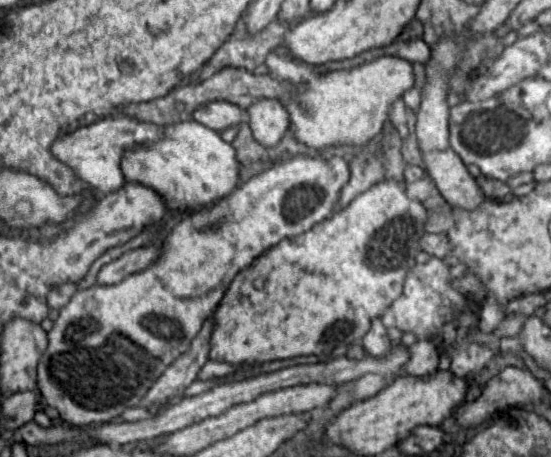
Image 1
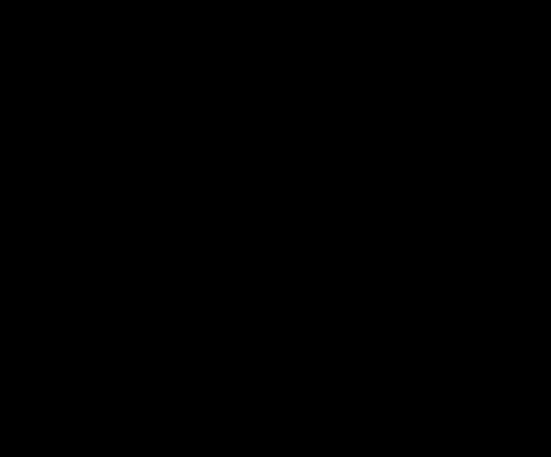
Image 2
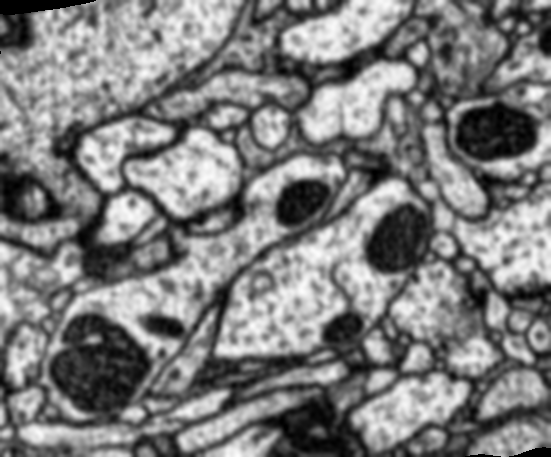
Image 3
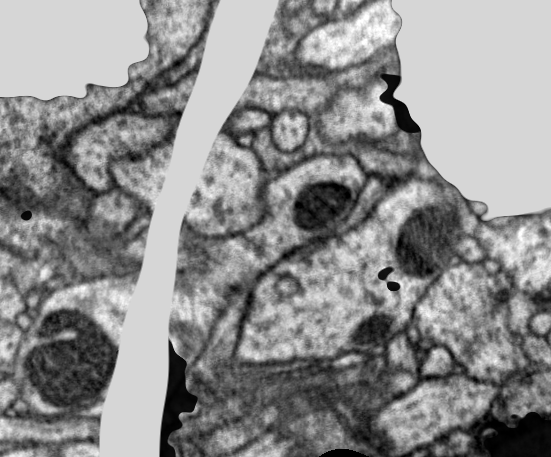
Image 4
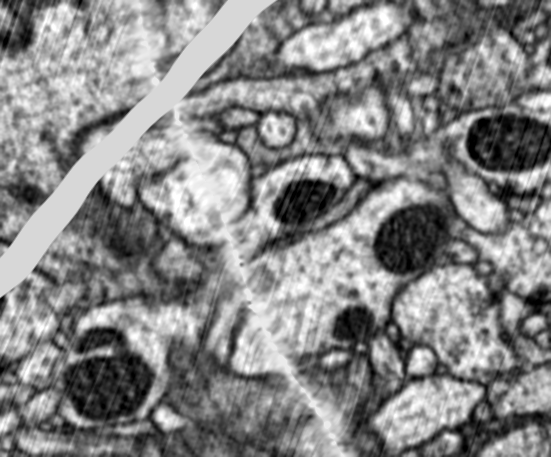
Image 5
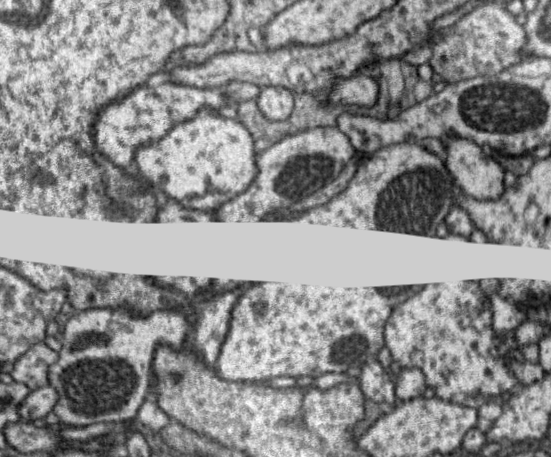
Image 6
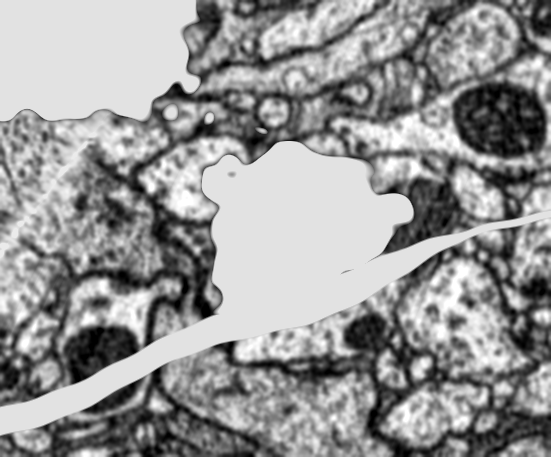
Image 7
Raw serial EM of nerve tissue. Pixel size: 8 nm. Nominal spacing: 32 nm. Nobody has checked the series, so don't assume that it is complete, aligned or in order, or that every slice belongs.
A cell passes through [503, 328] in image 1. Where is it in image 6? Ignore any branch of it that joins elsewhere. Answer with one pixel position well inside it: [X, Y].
[528, 333]

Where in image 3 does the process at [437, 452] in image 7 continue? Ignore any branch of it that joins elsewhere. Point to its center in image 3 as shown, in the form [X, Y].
[434, 439]

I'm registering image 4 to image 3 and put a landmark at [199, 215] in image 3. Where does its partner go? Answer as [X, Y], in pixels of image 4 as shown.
[214, 217]

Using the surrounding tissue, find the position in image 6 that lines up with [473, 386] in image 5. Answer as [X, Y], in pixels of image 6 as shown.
[462, 410]

